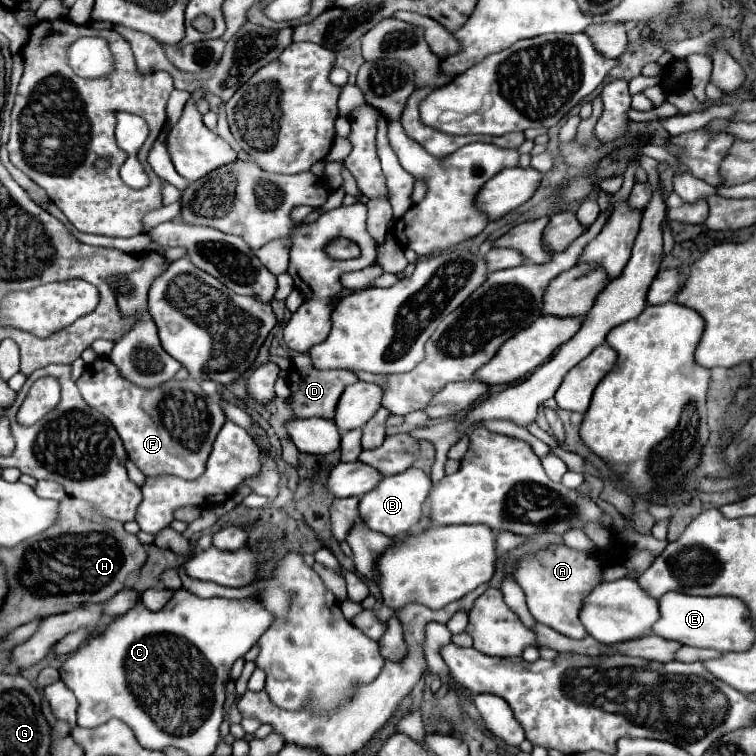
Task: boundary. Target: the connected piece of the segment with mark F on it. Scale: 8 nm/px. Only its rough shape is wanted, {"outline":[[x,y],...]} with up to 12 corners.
{"outline":[[77,379],[147,477],[197,479],[227,421],[197,381]]}

